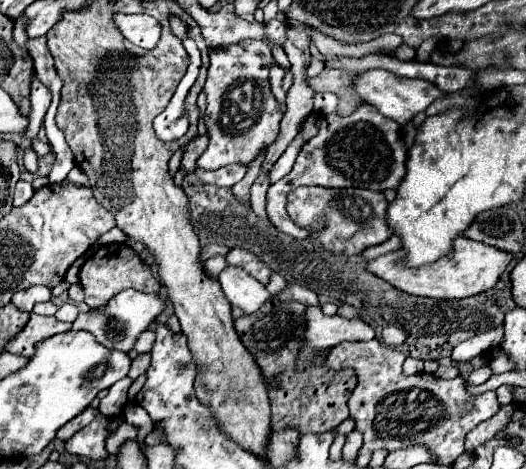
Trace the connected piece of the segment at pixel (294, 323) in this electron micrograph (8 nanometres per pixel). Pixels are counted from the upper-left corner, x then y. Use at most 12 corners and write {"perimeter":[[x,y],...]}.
{"perimeter":[[268,299],[234,327],[270,389],[274,431],[348,417],[352,369],[296,373],[304,305]]}

